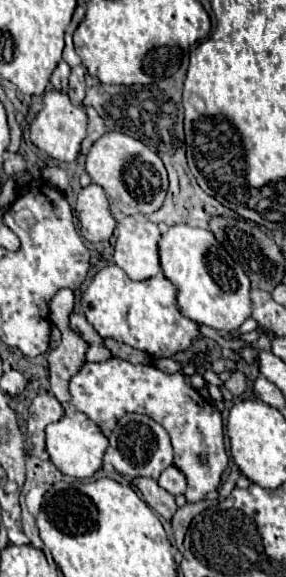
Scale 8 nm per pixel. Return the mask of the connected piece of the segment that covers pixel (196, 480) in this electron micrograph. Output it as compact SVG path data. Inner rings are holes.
M111 357L103 363L85 363L71 379L69 389L69 405L95 421L105 435L109 435L117 421L127 413L145 413L165 427L171 435L171 445L175 451L173 465L179 467L187 477L185 499L189 503L205 499L209 491L219 487L221 475L229 461L223 443L221 413L215 411L213 405L209 405L199 391L185 381L181 371L163 373L153 365L133 365L129 361ZM201 455L207 455L207 463L201 463Z

